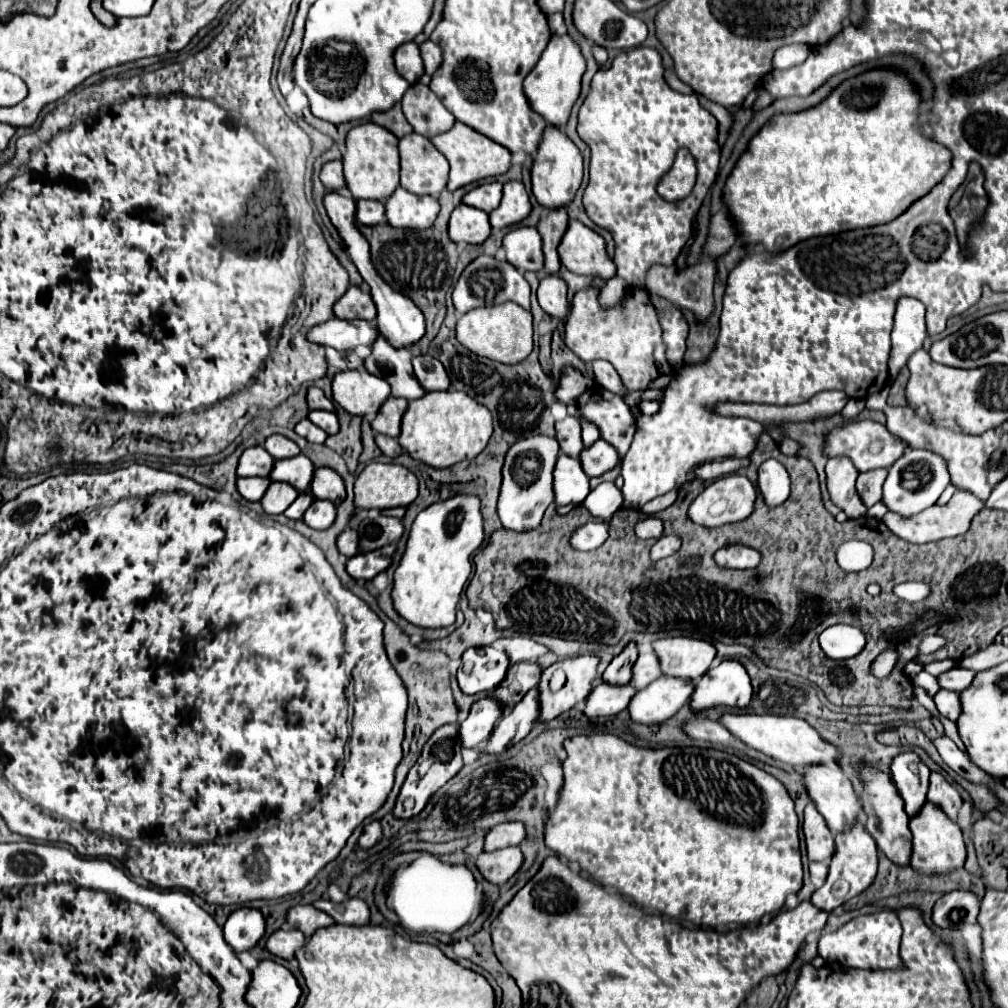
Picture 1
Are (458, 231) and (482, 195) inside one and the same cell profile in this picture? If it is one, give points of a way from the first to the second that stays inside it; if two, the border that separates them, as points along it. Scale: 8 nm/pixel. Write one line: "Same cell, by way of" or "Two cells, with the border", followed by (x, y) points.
Two cells, with the border (462, 203), (465, 203), (470, 207), (475, 207), (476, 209), (481, 209), (482, 211), (485, 211), (489, 214)

